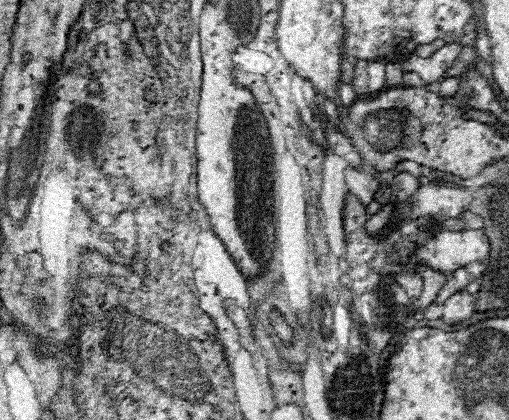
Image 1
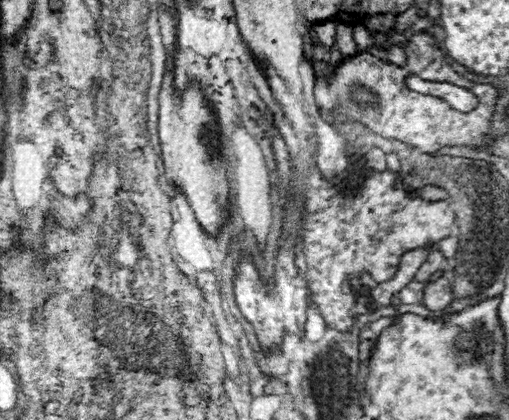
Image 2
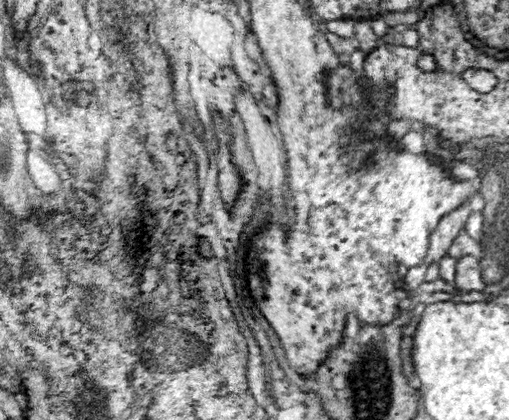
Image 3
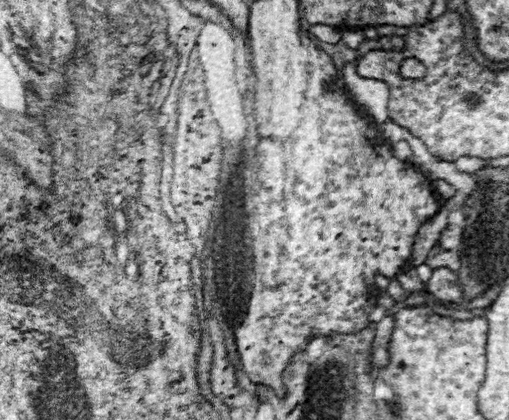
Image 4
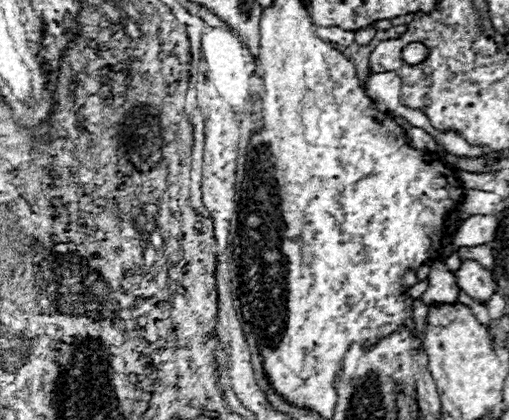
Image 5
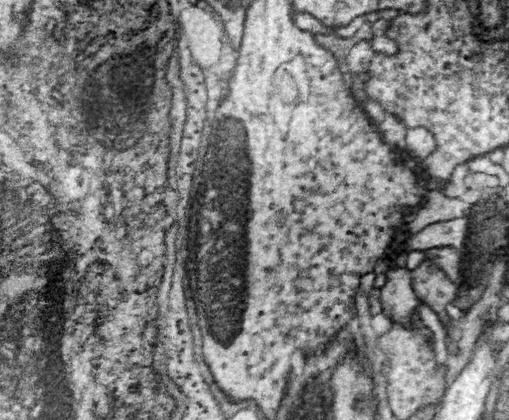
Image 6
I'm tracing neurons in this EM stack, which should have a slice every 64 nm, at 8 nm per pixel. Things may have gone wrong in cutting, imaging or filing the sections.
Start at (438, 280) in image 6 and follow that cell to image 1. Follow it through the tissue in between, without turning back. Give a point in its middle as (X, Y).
(461, 307)

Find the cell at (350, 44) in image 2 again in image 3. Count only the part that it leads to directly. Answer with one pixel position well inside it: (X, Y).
(367, 40)

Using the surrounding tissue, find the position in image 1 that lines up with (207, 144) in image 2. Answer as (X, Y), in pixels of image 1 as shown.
(247, 153)

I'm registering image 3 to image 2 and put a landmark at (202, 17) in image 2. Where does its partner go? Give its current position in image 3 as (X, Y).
(206, 11)

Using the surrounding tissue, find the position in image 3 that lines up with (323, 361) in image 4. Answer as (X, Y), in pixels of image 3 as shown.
(369, 364)

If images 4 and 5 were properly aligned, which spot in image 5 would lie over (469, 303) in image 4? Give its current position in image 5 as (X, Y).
(496, 296)

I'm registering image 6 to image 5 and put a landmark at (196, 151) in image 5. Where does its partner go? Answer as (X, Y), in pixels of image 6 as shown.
(166, 125)

